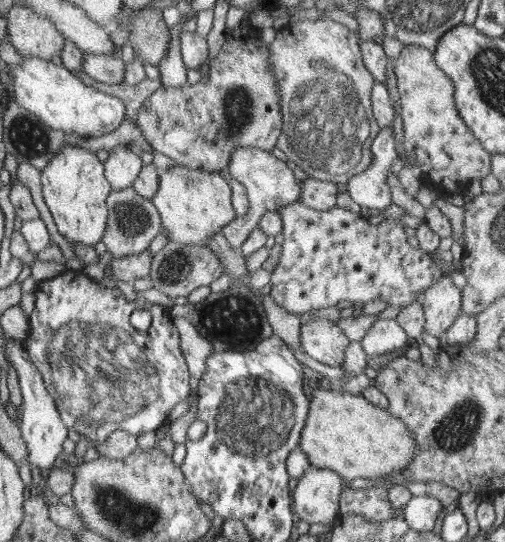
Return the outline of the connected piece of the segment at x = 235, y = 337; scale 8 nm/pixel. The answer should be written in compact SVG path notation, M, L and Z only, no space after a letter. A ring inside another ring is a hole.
M231 288L225 292L215 292L215 294L210 292L195 306L193 304L173 305L168 314L173 318L182 317L189 321L197 329L197 333L203 336L205 341L211 343L214 353L245 352L245 350L255 348L263 339L272 335L270 325L266 320L263 302L246 289Z

